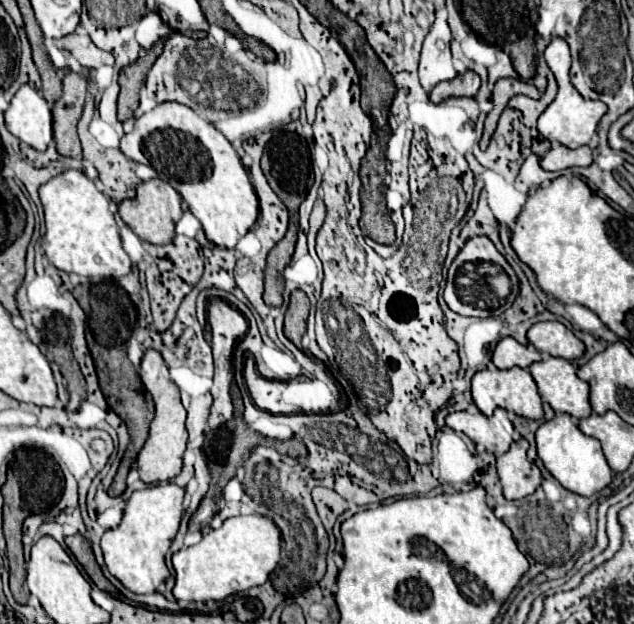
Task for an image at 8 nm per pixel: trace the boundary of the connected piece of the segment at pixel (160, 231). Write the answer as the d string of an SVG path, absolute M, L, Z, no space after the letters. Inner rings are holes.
M159 178L141 182L137 196L119 204L119 216L145 242L165 244L173 238L175 222L169 212L169 196Z

